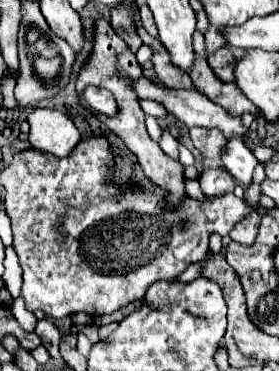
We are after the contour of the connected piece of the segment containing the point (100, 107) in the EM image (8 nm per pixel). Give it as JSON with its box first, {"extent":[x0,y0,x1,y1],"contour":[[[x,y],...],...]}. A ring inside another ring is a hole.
{"extent":[78,87,118,117],"contour":[[[92,87],[84,89],[82,95],[78,95],[80,107],[88,113],[100,113],[104,117],[114,117],[114,113],[118,113],[118,105],[114,101],[114,97],[100,87]]]}

